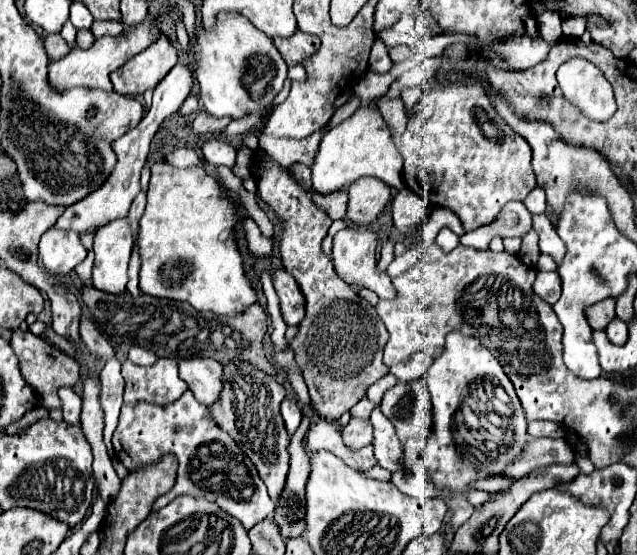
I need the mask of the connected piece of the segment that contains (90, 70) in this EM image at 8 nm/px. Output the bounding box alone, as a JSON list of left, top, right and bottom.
[50,18,160,92]

